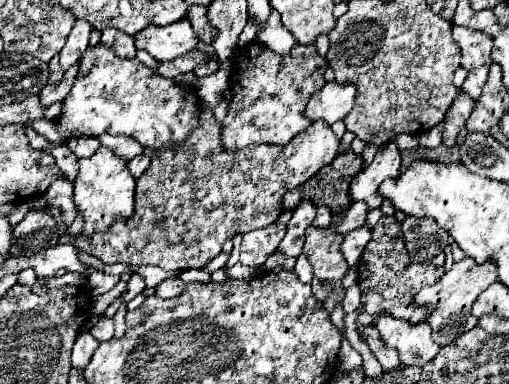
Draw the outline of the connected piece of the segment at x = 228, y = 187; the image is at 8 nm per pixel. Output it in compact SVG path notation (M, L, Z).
M201 107L203 127L197 127L185 143L185 151L161 151L151 159L149 169L137 179L135 189L135 213L129 223L113 223L113 229L101 239L91 239L95 255L103 263L127 263L127 265L157 265L165 271L201 269L213 257L221 253L225 239L235 233L249 233L271 225L281 215L281 195L313 177L323 165L329 165L339 153L339 139L325 121L313 121L293 143L285 147L253 145L235 153L225 153L219 141L221 123L215 121L213 111Z

